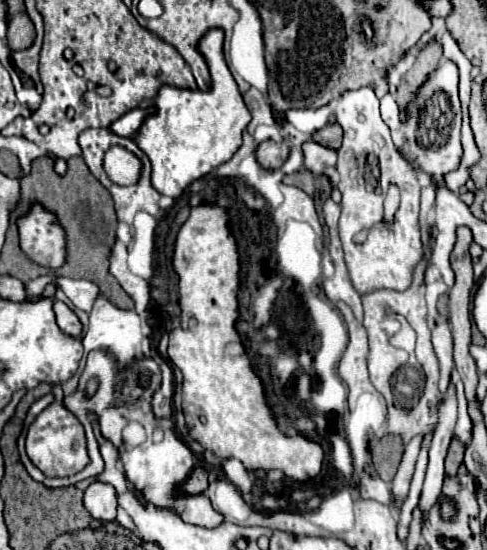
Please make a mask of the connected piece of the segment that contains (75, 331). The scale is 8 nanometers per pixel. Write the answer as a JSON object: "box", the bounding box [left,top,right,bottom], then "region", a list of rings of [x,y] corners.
{"box":[53,301,81,337],"region":[[[57,301],[53,305],[55,309],[55,317],[57,317],[57,325],[59,329],[65,333],[65,335],[71,335],[71,337],[79,337],[81,335],[81,321],[79,317],[63,303],[63,301]]]}

